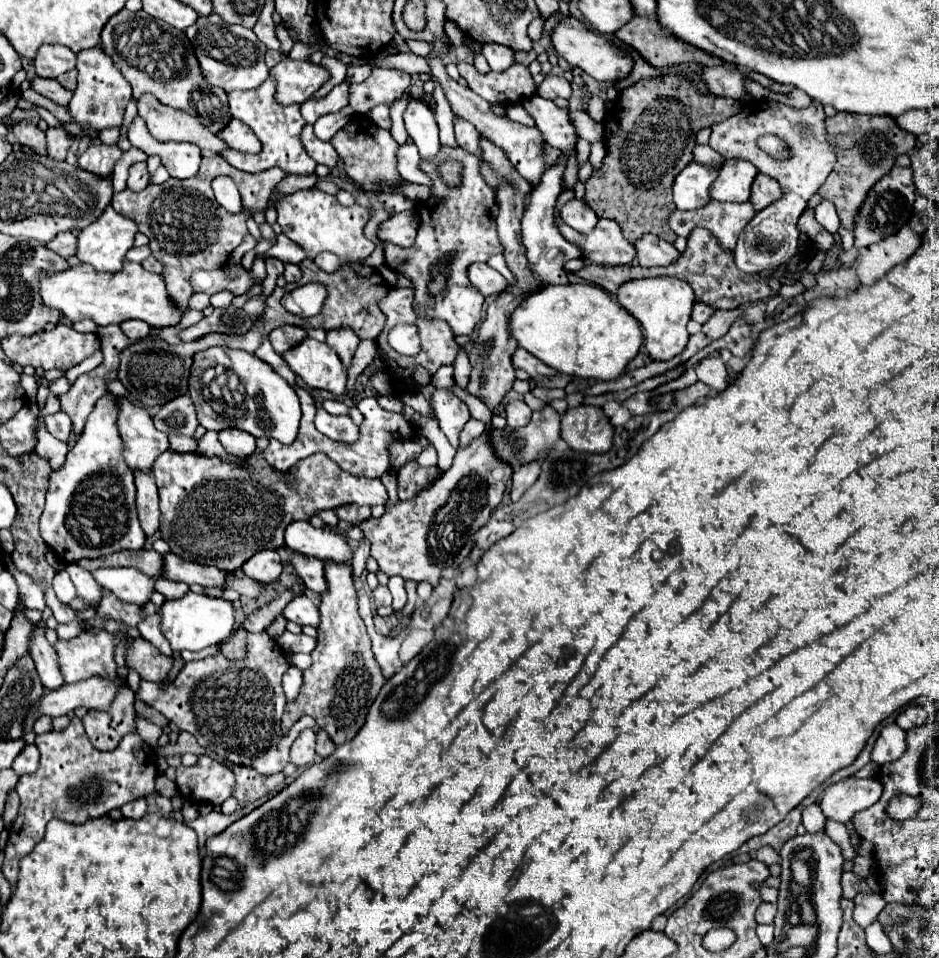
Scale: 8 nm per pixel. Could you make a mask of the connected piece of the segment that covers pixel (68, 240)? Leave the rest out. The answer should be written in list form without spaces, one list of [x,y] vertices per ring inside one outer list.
[[[59,232],[51,242],[47,242],[47,248],[63,258],[69,258],[77,252],[77,238],[71,232]]]

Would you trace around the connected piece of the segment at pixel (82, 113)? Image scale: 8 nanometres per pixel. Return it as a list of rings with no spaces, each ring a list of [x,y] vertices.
[[[95,46],[91,50],[79,52],[77,54],[77,90],[73,92],[73,98],[69,102],[69,112],[73,120],[89,130],[101,132],[105,128],[121,128],[123,116],[125,116],[125,106],[133,98],[129,82],[123,78],[123,74],[115,68],[113,60],[105,56],[101,46]]]

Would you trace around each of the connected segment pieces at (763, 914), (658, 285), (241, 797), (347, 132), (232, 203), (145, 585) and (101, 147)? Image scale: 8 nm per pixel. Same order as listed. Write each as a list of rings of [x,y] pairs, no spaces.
[[[763,902],[763,904],[759,906],[759,910],[757,910],[757,922],[759,922],[759,924],[773,924],[775,916],[777,916],[777,904],[767,904],[767,902]]]
[[[641,278],[625,282],[617,292],[619,304],[639,320],[645,336],[645,348],[649,352],[651,360],[667,362],[675,356],[679,356],[687,342],[687,322],[691,320],[691,308],[695,304],[693,290],[687,282],[677,278]]]
[[[227,762],[227,766],[235,772],[237,778],[237,792],[233,792],[233,796],[239,800],[239,806],[247,806],[253,804],[265,796],[269,796],[279,784],[283,784],[285,776],[283,774],[271,774],[271,776],[263,776],[253,768],[245,768],[239,764],[231,764]]]
[[[355,116],[349,124],[345,124],[333,138],[331,138],[333,148],[337,150],[339,158],[343,160],[345,172],[347,176],[359,184],[361,190],[369,190],[369,192],[399,192],[405,198],[409,198],[411,202],[425,202],[429,200],[431,192],[429,186],[421,186],[421,184],[413,184],[401,178],[399,170],[397,170],[397,150],[399,144],[393,140],[393,136],[379,128],[371,118],[367,116]]]
[[[217,176],[213,180],[213,192],[217,202],[229,210],[229,212],[239,212],[241,210],[241,196],[237,192],[237,186],[229,176]]]
[[[101,568],[93,576],[121,602],[147,604],[155,590],[155,578],[145,576],[135,568]]]
[[[93,142],[77,160],[77,168],[91,172],[99,178],[109,178],[113,174],[115,164],[119,158],[123,158],[123,150],[117,144],[103,144],[103,142]]]

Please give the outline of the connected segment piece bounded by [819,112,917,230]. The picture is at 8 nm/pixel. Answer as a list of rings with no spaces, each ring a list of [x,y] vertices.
[[[837,112],[833,118],[827,118],[827,132],[831,136],[845,134],[855,140],[853,148],[837,148],[837,164],[825,184],[819,188],[819,194],[833,202],[839,214],[839,220],[845,228],[855,230],[855,222],[859,216],[859,210],[869,194],[869,190],[895,166],[897,156],[907,154],[915,148],[917,138],[903,128],[897,126],[897,122],[889,116],[865,116],[865,114],[849,114],[849,112]]]

